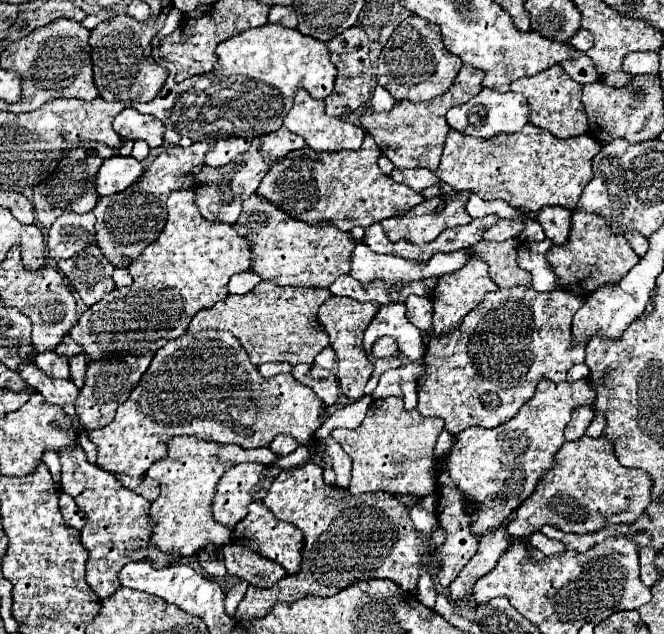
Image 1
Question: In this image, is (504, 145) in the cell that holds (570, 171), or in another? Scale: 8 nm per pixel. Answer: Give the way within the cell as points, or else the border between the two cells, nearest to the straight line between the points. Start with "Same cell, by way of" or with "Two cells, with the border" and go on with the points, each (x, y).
Same cell, by way of (557, 173), (522, 168)

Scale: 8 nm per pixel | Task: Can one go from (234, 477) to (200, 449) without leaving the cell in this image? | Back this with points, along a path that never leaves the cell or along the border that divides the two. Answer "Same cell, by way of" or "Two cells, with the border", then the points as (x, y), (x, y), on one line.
Two cells, with the border (232, 531), (230, 528), (220, 525), (213, 518), (211, 504), (219, 480), (229, 468), (242, 463), (266, 465), (275, 463)

